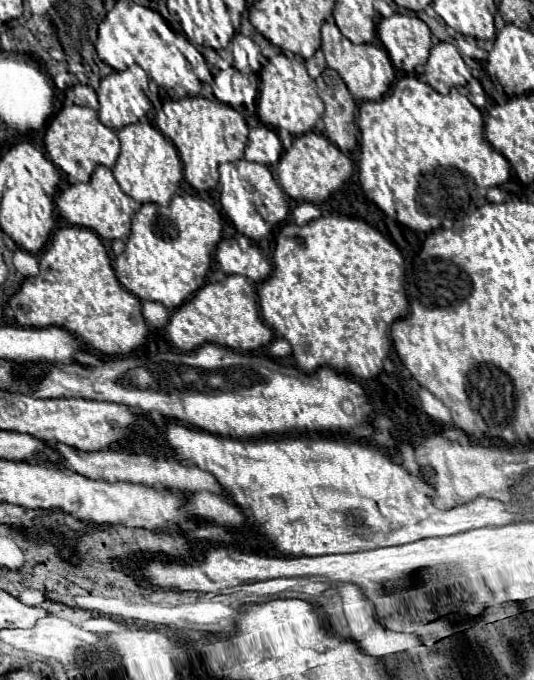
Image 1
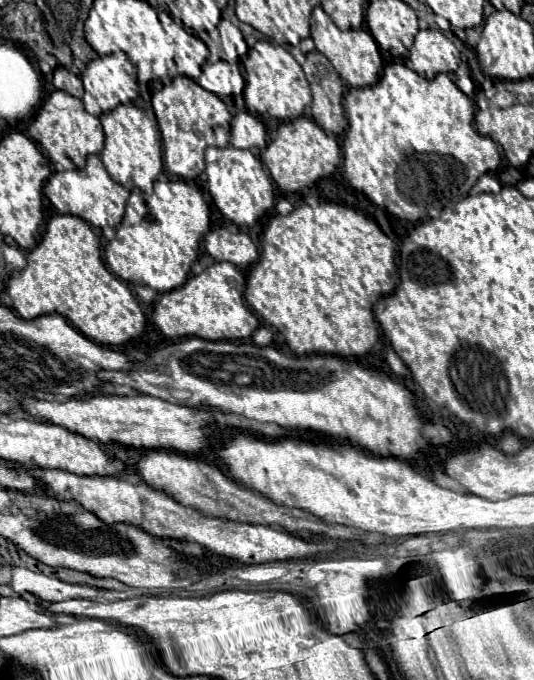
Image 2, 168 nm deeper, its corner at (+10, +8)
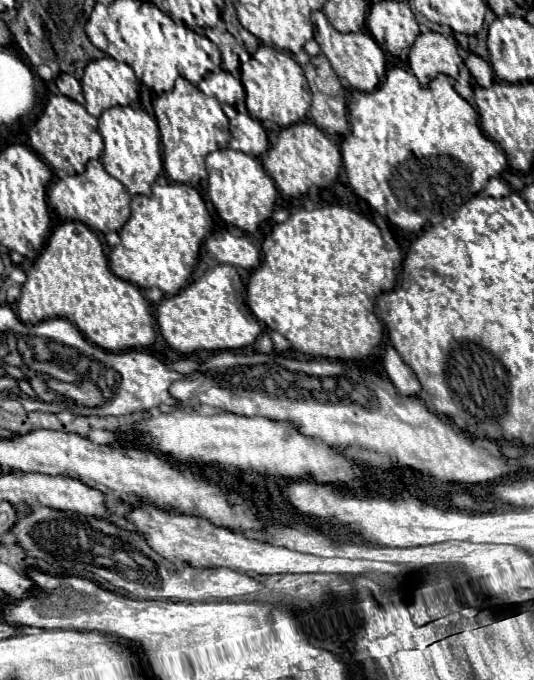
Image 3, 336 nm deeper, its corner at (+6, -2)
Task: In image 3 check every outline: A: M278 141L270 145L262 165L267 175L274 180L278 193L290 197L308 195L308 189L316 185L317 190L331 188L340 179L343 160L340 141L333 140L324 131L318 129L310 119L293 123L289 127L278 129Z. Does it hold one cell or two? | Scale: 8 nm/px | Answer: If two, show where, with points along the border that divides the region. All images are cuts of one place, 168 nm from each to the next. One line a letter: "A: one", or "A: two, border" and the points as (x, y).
A: one

